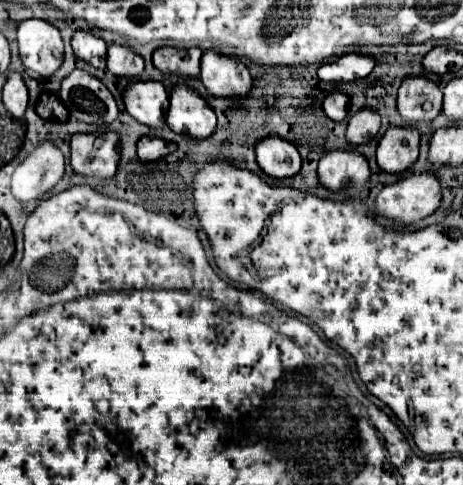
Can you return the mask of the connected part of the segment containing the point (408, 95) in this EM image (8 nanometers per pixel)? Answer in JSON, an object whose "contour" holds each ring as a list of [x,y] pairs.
{"contour":[[[409,76],[405,84],[399,88],[397,96],[397,110],[407,124],[425,120],[431,122],[441,112],[441,90],[437,84],[423,76]]]}

